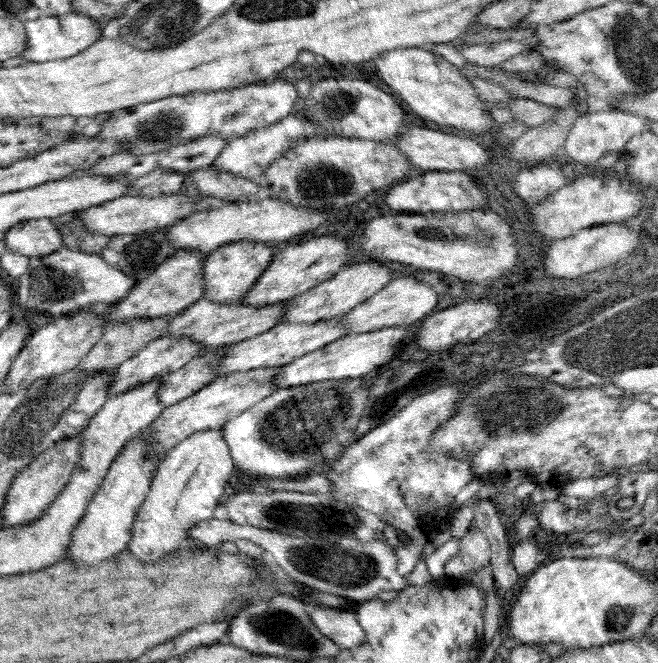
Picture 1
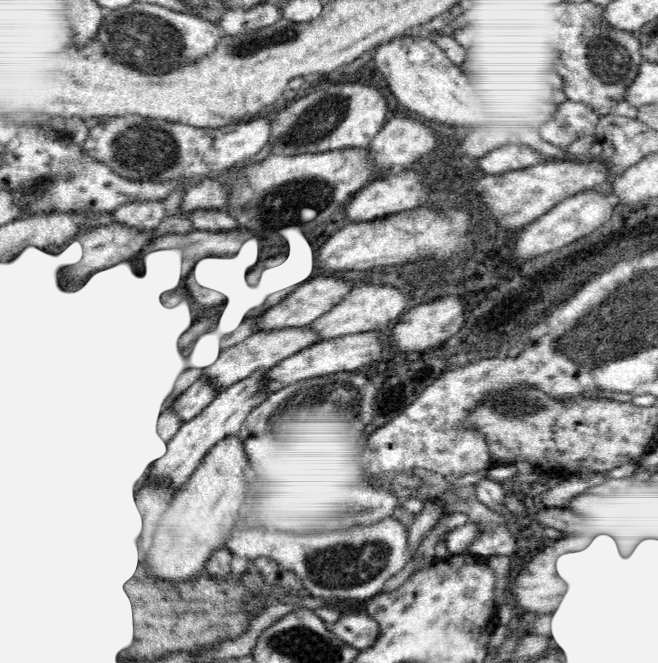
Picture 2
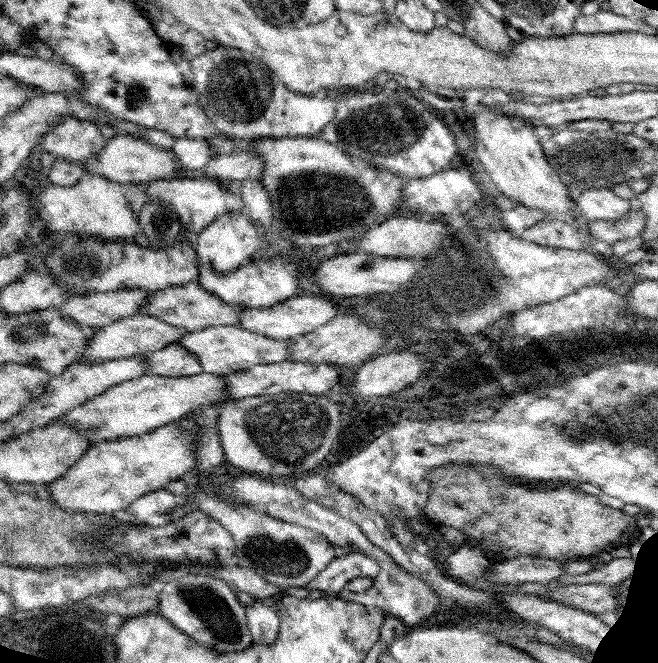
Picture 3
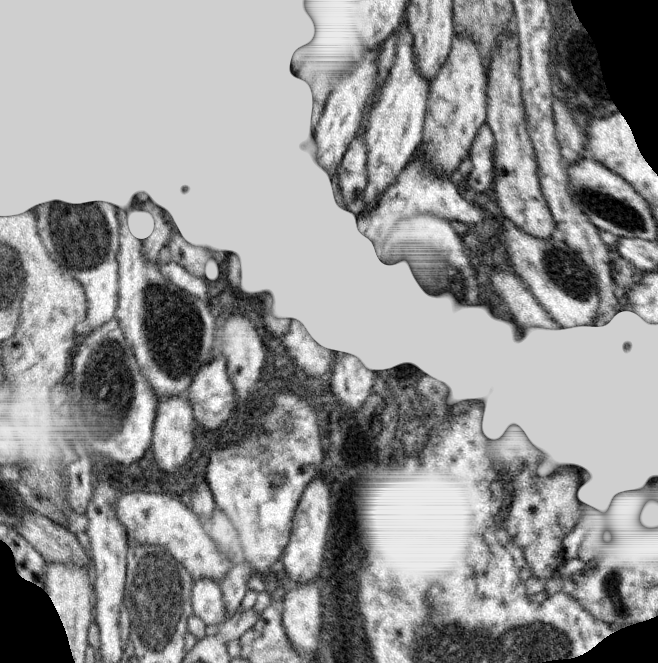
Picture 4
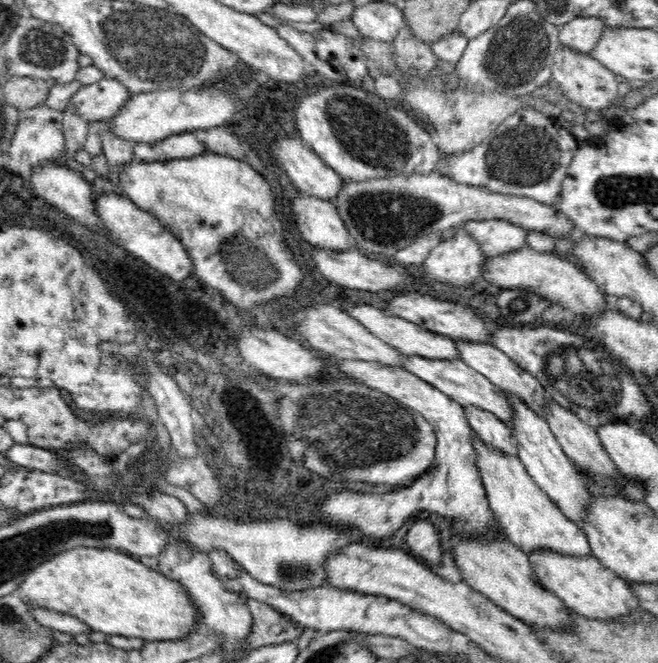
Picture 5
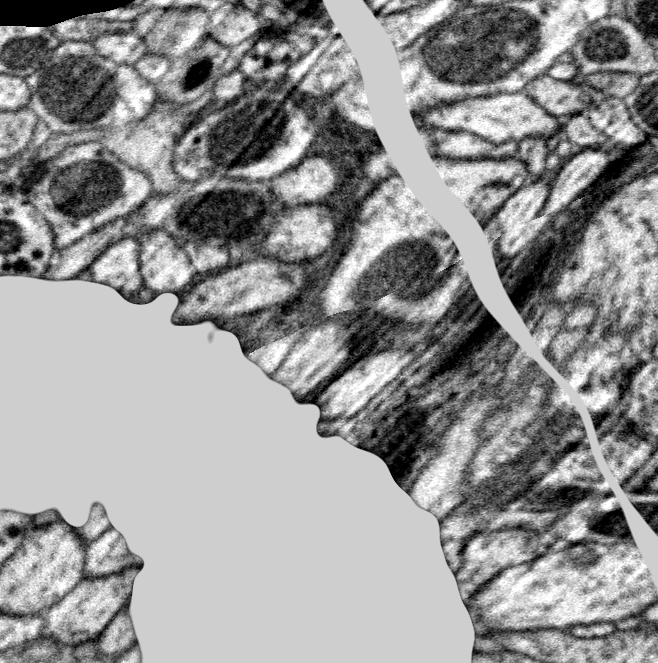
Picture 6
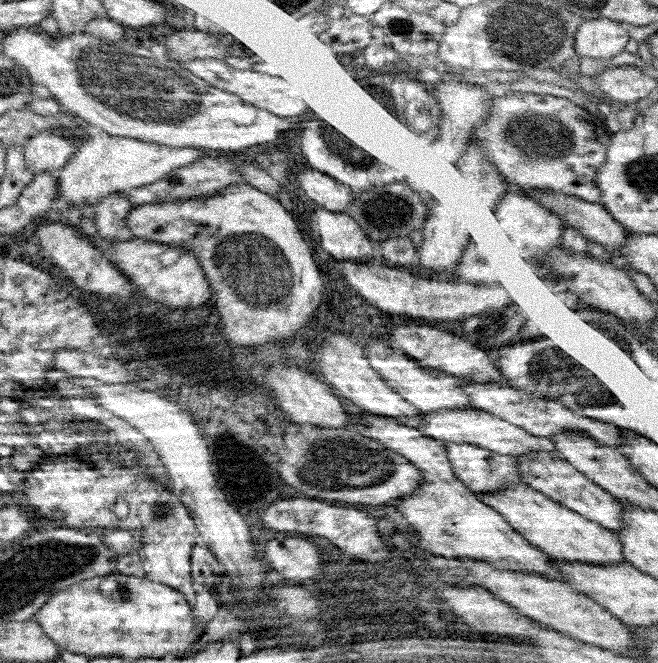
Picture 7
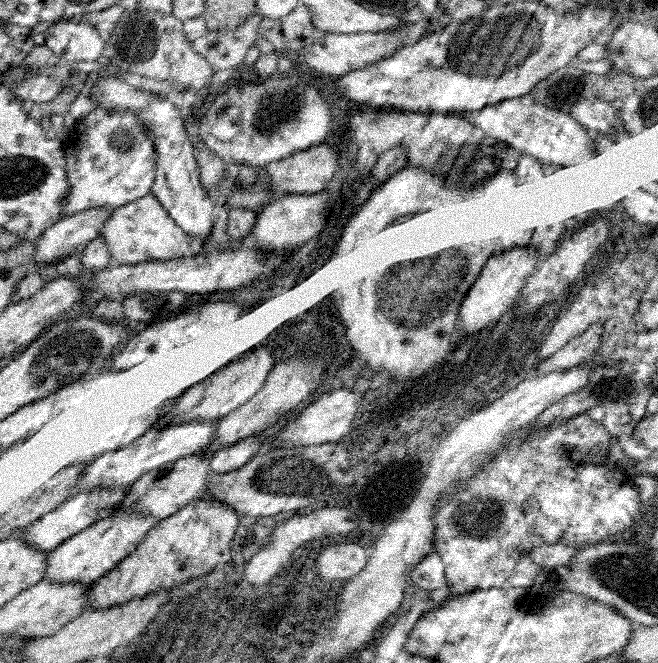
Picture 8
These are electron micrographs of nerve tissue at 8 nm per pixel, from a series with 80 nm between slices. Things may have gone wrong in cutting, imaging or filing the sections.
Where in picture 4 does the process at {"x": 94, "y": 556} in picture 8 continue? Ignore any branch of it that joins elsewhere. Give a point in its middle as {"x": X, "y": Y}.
{"x": 396, "y": 131}

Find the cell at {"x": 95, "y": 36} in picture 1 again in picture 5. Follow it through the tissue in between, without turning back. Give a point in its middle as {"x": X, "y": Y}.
{"x": 636, "y": 55}

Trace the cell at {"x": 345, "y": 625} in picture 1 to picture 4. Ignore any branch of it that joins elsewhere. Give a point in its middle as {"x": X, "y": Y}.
{"x": 645, "y": 255}

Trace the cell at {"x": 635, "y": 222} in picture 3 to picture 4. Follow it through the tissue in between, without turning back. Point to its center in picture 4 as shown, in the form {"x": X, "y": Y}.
{"x": 234, "y": 585}

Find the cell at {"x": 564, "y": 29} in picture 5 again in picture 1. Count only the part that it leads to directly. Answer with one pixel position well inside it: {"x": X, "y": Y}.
{"x": 52, "y": 0}

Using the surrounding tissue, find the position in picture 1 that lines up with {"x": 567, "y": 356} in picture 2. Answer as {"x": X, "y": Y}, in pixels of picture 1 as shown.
{"x": 582, "y": 363}

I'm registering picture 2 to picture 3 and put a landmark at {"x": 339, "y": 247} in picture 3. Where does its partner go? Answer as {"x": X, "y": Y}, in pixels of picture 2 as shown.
{"x": 321, "y": 232}

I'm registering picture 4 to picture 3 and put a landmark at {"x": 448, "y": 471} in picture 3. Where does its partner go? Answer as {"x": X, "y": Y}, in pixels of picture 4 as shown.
{"x": 473, "y": 429}

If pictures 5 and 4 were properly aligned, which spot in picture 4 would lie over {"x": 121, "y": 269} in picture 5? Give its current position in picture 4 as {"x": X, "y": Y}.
{"x": 348, "y": 527}

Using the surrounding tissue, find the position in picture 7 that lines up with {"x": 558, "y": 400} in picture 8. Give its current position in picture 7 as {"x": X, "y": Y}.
{"x": 86, "y": 398}

